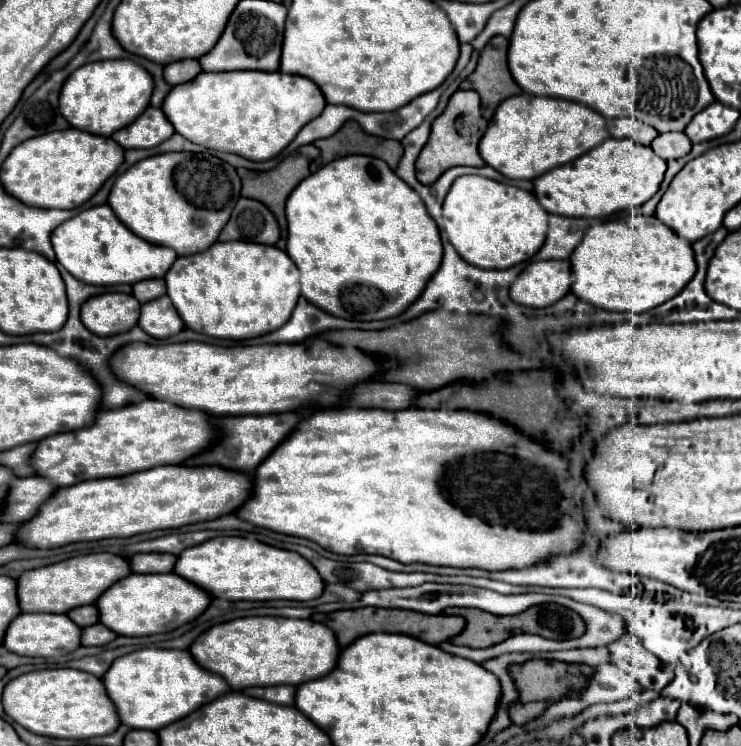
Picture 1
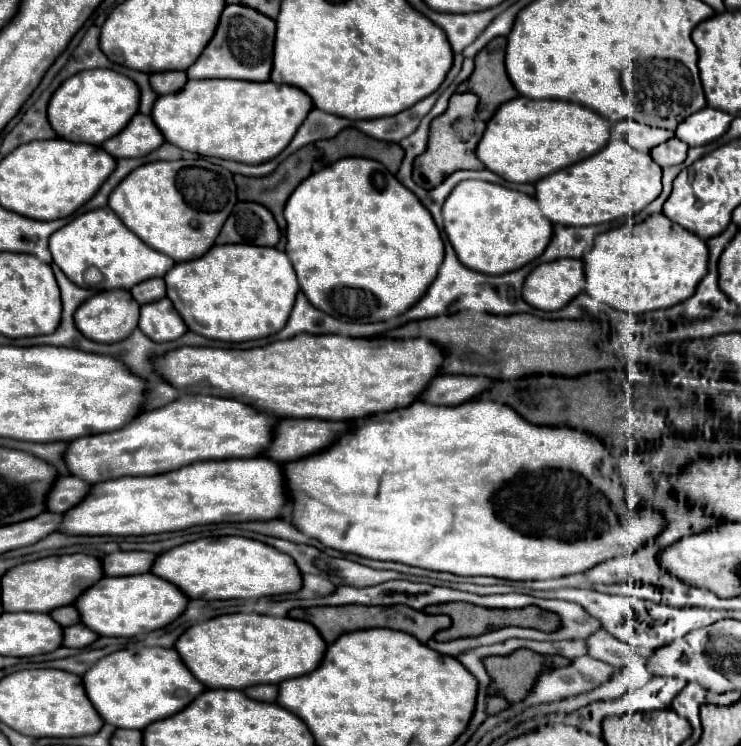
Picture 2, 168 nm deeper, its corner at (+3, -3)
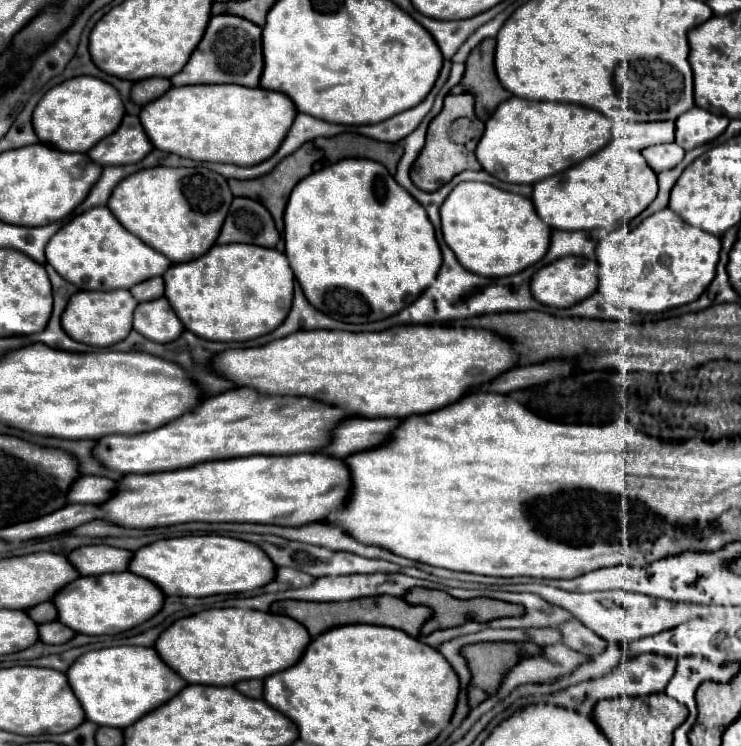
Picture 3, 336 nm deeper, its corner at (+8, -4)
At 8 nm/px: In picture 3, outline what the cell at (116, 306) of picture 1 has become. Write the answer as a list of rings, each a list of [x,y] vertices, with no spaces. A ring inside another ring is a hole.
[[[128,289],[116,291],[78,291],[70,297],[62,313],[62,329],[80,343],[92,347],[110,347],[118,341],[124,341],[132,331],[132,313],[138,301],[134,301]]]

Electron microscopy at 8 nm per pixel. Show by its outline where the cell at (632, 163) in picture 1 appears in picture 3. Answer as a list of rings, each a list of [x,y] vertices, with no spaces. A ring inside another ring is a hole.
[[[610,141],[604,149],[594,153],[592,157],[580,161],[578,165],[556,173],[552,177],[546,177],[534,185],[532,193],[532,203],[536,207],[536,213],[540,219],[550,225],[552,229],[562,229],[562,231],[591,231],[593,229],[606,228],[614,230],[618,226],[618,221],[628,223],[636,215],[640,215],[656,197],[658,193],[658,183],[656,183],[656,173],[648,167],[646,159],[638,153],[632,151],[626,145],[620,145],[616,141]]]

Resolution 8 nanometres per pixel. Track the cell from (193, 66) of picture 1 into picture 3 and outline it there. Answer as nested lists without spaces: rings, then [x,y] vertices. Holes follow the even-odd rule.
[[[152,77],[152,79],[146,79],[146,81],[136,81],[132,85],[132,91],[130,91],[130,101],[142,107],[142,105],[162,97],[162,93],[166,93],[166,89],[170,89],[170,81],[162,79],[162,77],[156,77],[156,79]]]

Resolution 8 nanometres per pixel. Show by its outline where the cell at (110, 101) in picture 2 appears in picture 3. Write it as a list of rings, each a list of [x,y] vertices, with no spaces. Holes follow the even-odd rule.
[[[80,75],[44,93],[44,97],[38,101],[32,113],[32,125],[40,143],[66,153],[86,153],[102,137],[114,133],[122,117],[124,117],[124,103],[118,91],[98,77]]]

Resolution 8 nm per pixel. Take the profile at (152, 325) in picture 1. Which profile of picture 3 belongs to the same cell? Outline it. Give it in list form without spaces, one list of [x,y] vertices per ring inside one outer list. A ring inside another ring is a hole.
[[[166,297],[140,303],[134,311],[134,329],[156,343],[170,343],[184,331]]]

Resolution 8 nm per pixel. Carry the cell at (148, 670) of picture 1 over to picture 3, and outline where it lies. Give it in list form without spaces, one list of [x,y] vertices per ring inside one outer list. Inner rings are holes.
[[[106,647],[80,655],[66,671],[68,683],[78,697],[84,715],[96,725],[128,727],[140,717],[178,695],[186,681],[172,671],[152,647]]]

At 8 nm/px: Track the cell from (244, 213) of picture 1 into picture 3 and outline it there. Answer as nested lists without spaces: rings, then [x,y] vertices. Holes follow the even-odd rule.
[[[236,197],[224,221],[216,243],[254,243],[260,247],[276,247],[280,239],[268,209],[248,197]]]

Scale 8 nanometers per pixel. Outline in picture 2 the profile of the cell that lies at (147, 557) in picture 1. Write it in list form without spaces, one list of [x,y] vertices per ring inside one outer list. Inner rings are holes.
[[[113,552],[107,554],[103,562],[103,570],[107,576],[133,576],[151,572],[157,554],[151,552]]]

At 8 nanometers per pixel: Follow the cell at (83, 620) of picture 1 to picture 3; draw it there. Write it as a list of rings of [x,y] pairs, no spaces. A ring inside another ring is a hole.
[[[50,601],[38,605],[36,609],[28,609],[26,613],[28,613],[28,617],[30,617],[32,621],[36,621],[36,623],[48,623],[48,621],[54,621],[54,619],[56,619],[56,611],[54,611],[54,607],[52,607]]]

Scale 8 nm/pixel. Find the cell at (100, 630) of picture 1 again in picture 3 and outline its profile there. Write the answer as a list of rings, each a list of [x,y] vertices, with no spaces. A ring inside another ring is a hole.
[[[50,621],[50,623],[38,625],[38,637],[40,637],[44,643],[52,643],[52,645],[56,645],[56,643],[66,643],[66,641],[72,639],[74,635],[76,635],[76,633],[74,633],[70,627],[62,625],[60,621]]]

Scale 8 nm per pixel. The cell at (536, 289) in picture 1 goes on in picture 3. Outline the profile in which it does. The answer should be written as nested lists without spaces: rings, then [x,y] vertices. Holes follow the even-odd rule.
[[[562,257],[546,267],[542,267],[532,277],[532,293],[534,299],[548,307],[572,307],[582,299],[590,297],[598,289],[598,263],[586,257]]]

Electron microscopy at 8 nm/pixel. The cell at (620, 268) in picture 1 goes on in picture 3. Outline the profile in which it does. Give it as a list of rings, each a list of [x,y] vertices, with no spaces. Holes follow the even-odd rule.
[[[662,209],[644,219],[636,229],[616,229],[598,241],[598,293],[616,307],[662,313],[696,301],[710,285],[720,259],[720,237],[682,221],[672,209]]]

